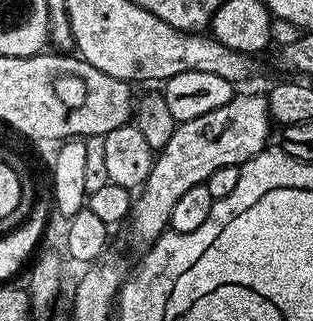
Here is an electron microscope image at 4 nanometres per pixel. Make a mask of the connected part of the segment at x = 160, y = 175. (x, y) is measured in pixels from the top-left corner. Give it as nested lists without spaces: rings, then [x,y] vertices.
[[[242,93],[235,94],[228,105],[220,105],[220,109],[204,113],[204,117],[177,124],[168,145],[155,154],[154,164],[140,193],[134,195],[128,220],[131,241],[139,243],[142,249],[149,248],[169,228],[172,208],[176,201],[180,201],[180,196],[205,183],[216,169],[224,169],[224,165],[241,167],[252,157],[263,154],[262,146],[270,139],[270,127],[272,120],[267,96]]]

